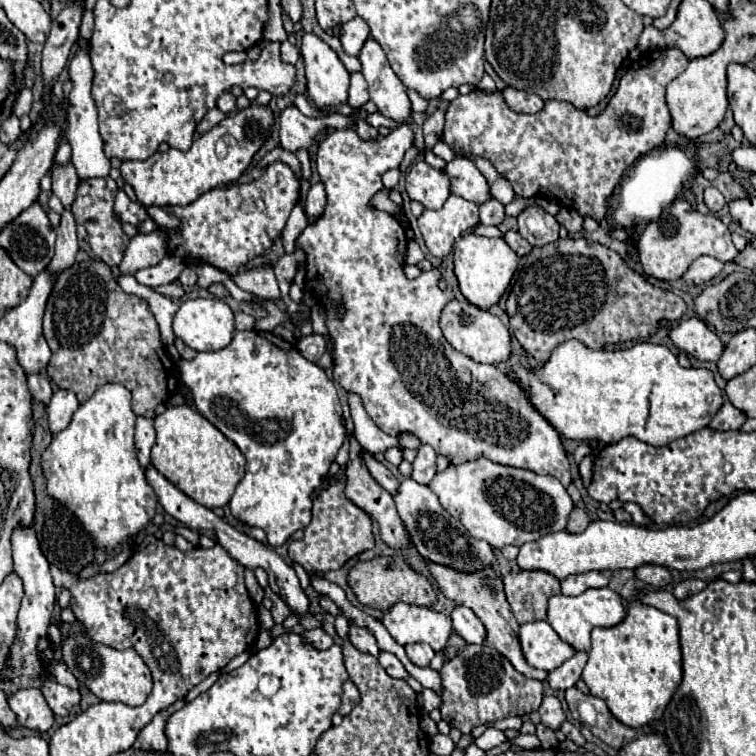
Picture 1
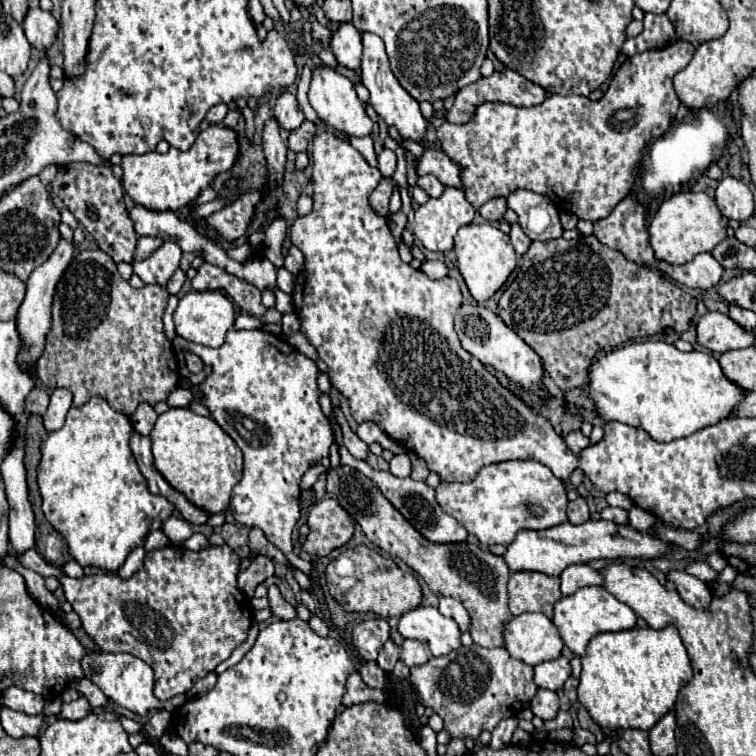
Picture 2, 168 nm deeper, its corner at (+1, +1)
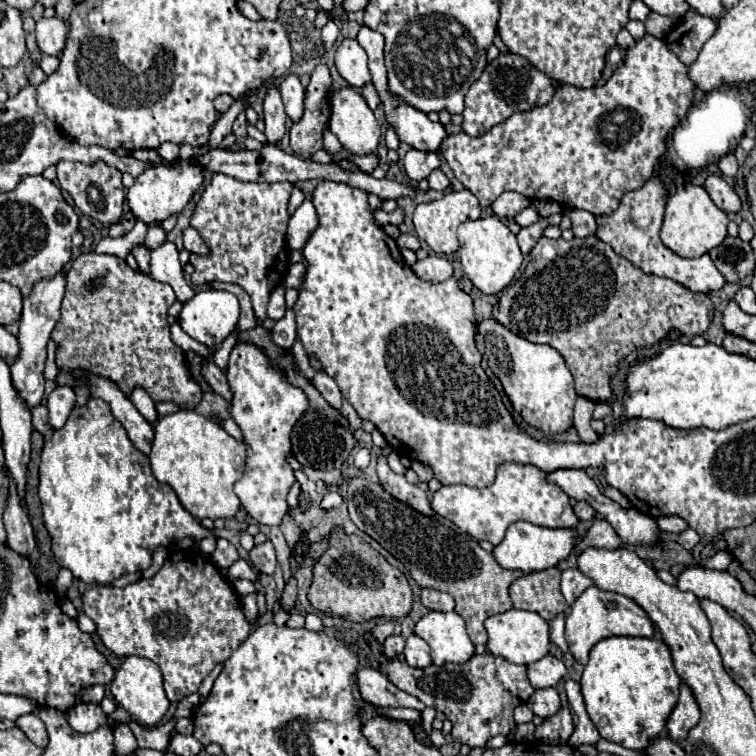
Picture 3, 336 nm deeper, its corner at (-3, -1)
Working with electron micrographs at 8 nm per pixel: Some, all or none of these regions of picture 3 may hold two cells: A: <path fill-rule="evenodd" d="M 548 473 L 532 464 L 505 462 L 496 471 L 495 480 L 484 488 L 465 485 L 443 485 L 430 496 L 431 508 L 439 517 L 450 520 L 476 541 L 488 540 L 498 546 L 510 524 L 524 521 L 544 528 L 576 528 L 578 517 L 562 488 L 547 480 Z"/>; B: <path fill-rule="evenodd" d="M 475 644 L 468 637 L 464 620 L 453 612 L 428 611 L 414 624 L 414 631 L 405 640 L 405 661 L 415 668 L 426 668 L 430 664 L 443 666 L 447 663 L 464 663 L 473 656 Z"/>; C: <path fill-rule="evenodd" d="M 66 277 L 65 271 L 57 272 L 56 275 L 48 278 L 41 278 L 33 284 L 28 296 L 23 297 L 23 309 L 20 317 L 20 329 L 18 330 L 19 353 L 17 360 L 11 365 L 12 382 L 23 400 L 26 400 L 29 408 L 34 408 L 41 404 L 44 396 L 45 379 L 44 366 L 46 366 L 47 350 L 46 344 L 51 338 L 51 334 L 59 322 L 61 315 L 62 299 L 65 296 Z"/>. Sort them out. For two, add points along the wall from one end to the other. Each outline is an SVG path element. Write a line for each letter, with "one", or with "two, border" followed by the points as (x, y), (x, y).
A: one
B: two, border (412, 633), (419, 635), (427, 644), (430, 650), (430, 659), (433, 663)
C: one

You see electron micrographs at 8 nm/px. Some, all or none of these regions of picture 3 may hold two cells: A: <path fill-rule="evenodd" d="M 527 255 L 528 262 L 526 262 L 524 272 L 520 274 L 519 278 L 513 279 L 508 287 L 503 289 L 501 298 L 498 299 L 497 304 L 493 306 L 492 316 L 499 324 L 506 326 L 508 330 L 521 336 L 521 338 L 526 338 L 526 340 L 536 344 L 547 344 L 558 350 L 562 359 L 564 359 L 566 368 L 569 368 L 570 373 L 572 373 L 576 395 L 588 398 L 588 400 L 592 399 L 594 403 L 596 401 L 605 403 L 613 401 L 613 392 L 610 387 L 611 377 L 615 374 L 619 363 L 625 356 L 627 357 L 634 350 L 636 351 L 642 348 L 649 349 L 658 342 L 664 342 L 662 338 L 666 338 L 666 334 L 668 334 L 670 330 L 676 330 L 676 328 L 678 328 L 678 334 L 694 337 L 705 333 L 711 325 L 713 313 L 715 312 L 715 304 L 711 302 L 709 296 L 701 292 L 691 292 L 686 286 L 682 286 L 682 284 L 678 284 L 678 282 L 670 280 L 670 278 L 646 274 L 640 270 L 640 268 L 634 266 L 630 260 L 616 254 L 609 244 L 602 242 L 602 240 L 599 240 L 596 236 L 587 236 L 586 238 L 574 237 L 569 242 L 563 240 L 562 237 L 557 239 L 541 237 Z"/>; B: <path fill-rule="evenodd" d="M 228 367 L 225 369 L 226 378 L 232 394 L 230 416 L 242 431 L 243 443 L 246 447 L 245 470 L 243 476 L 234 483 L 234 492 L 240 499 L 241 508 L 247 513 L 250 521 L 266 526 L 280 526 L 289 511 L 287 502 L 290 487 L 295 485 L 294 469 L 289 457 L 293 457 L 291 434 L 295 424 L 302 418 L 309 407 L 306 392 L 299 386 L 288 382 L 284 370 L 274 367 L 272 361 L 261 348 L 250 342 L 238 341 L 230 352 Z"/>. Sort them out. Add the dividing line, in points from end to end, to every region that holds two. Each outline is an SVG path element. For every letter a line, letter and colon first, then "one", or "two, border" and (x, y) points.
A: one
B: one

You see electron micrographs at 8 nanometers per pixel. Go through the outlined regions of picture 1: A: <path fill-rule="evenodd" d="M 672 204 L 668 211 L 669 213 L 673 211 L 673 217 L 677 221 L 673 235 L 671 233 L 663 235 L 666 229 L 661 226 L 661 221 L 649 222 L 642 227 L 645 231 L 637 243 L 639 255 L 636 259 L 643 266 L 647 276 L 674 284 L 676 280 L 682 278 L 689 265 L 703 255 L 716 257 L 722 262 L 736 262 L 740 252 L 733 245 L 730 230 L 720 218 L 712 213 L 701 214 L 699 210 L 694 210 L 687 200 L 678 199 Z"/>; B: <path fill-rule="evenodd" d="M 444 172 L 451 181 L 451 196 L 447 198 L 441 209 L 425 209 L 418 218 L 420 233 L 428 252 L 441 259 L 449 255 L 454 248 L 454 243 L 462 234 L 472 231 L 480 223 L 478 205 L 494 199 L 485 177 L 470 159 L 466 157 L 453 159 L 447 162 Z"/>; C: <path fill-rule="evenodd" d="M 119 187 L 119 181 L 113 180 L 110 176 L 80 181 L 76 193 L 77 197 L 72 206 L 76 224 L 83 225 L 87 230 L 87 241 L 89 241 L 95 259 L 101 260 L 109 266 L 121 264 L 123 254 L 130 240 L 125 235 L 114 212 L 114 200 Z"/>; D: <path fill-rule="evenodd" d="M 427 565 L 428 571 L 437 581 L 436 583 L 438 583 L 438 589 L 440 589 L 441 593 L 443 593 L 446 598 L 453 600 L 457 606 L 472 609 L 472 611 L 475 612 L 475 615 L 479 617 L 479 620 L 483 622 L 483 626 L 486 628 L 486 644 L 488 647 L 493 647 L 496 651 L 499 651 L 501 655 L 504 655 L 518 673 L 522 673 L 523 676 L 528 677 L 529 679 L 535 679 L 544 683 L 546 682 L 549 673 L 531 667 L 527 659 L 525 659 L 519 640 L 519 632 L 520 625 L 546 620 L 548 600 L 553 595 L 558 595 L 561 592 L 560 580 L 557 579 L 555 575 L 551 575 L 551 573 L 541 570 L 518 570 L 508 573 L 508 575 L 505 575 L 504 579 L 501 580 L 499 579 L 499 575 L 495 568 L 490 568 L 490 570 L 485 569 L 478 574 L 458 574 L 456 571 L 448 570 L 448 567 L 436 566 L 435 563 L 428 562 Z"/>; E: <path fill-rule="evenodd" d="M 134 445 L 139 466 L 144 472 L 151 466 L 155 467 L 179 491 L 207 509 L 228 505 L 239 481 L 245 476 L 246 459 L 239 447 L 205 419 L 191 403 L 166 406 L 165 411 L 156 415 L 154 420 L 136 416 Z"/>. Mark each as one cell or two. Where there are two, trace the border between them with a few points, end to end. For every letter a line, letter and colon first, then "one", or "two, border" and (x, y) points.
A: one
B: two, border (452, 194), (462, 196), (477, 205)
C: one
D: two, border (502, 580), (505, 598), (514, 618), (520, 624)
E: two, border (153, 420), (155, 438), (149, 454), (152, 465)

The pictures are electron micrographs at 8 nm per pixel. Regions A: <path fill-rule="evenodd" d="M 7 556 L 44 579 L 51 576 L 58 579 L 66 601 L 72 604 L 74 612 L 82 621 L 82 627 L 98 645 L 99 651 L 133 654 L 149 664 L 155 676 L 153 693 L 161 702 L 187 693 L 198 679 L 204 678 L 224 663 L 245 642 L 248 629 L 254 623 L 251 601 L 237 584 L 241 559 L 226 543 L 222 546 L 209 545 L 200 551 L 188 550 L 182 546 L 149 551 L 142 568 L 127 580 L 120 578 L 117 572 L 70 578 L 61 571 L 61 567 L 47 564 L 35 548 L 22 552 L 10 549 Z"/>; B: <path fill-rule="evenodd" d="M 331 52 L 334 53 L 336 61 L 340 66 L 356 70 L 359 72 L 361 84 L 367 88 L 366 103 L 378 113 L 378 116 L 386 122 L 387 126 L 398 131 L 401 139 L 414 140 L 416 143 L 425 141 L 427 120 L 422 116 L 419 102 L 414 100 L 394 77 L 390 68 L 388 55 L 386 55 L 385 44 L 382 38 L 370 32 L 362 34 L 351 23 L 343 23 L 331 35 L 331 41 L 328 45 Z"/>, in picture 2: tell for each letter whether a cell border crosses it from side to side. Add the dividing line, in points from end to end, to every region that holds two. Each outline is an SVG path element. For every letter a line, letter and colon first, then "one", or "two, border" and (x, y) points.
A: one
B: two, border (361, 34), (362, 54), (359, 71)

